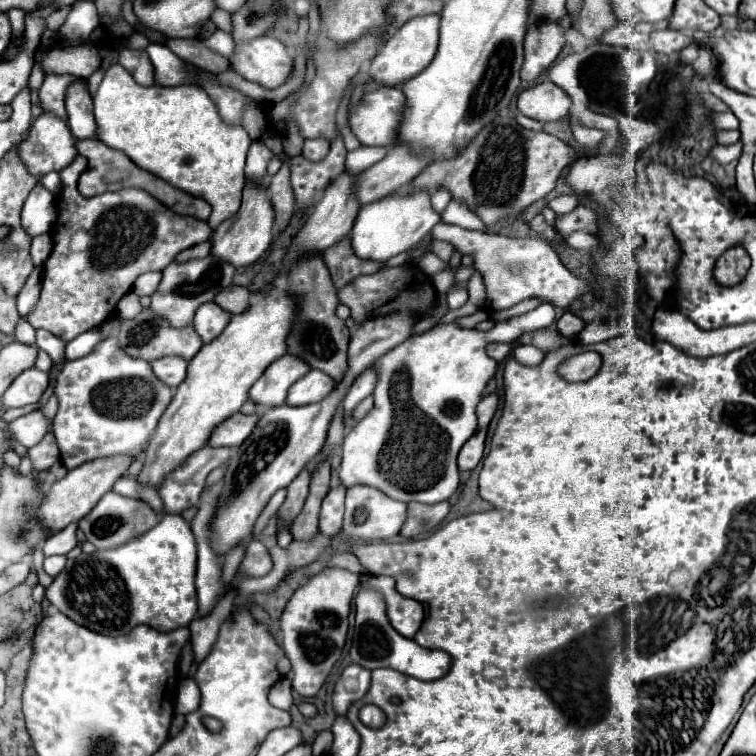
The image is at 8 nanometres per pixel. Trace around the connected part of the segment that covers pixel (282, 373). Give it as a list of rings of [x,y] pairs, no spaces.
[[[285,354],[277,358],[251,386],[249,390],[251,400],[257,402],[259,408],[281,406],[285,402],[289,386],[301,380],[309,370],[311,366],[305,366],[305,362],[301,362],[301,358],[293,358],[293,354]]]

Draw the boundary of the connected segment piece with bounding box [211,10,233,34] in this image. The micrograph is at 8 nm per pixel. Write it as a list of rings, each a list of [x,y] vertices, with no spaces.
[[[215,10],[211,20],[215,22],[217,28],[221,28],[221,30],[225,30],[225,32],[229,32],[229,34],[233,32],[233,26],[229,26],[229,12],[225,12],[225,10]]]

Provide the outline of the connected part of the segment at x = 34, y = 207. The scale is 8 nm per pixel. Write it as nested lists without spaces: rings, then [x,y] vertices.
[[[37,176],[37,184],[31,190],[31,194],[27,196],[27,200],[23,204],[23,214],[21,214],[23,228],[31,236],[49,232],[53,228],[53,222],[57,220],[55,198],[39,180],[41,180],[41,176]]]

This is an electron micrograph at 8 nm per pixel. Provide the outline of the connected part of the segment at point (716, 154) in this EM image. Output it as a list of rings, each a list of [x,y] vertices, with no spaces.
[[[741,144],[733,146],[713,146],[709,150],[709,158],[717,160],[719,164],[729,164],[731,160],[737,160],[741,156]]]

